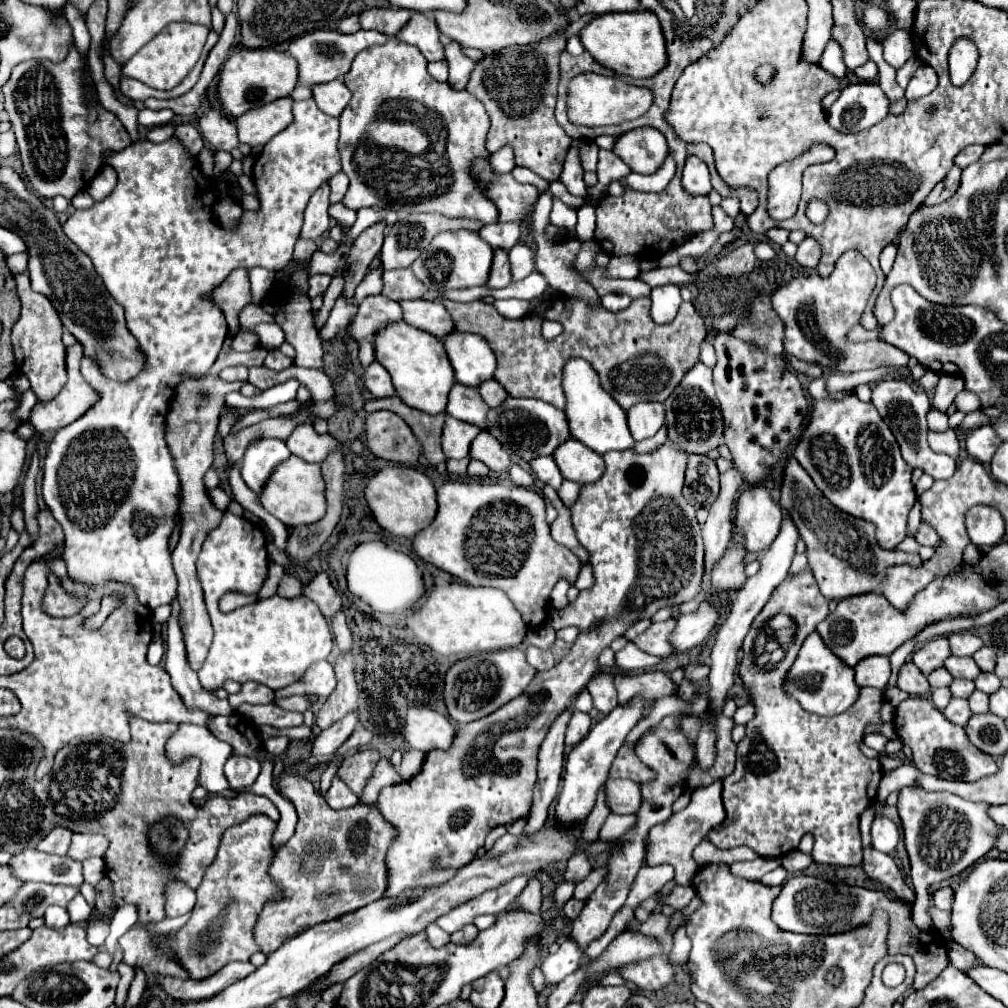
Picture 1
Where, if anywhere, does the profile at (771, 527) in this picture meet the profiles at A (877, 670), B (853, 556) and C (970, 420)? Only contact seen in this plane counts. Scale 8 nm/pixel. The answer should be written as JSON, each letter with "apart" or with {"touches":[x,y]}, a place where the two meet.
{"A":"apart","B":{"touches":[781,506]},"C":"apart"}

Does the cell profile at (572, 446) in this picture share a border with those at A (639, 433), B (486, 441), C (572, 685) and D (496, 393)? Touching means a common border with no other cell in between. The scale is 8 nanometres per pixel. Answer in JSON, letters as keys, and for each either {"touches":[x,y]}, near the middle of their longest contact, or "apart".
{"A":"apart","B":"apart","C":{"touches":[601,476]},"D":"apart"}

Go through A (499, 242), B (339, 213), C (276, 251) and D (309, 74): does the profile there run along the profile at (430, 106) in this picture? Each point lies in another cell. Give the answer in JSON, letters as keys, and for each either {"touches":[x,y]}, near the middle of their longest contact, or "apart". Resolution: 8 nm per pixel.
{"A":{"touches":[488,224]},"B":{"touches":[348,206]},"C":{"touches":[337,144]},"D":{"touches":[361,52]}}

